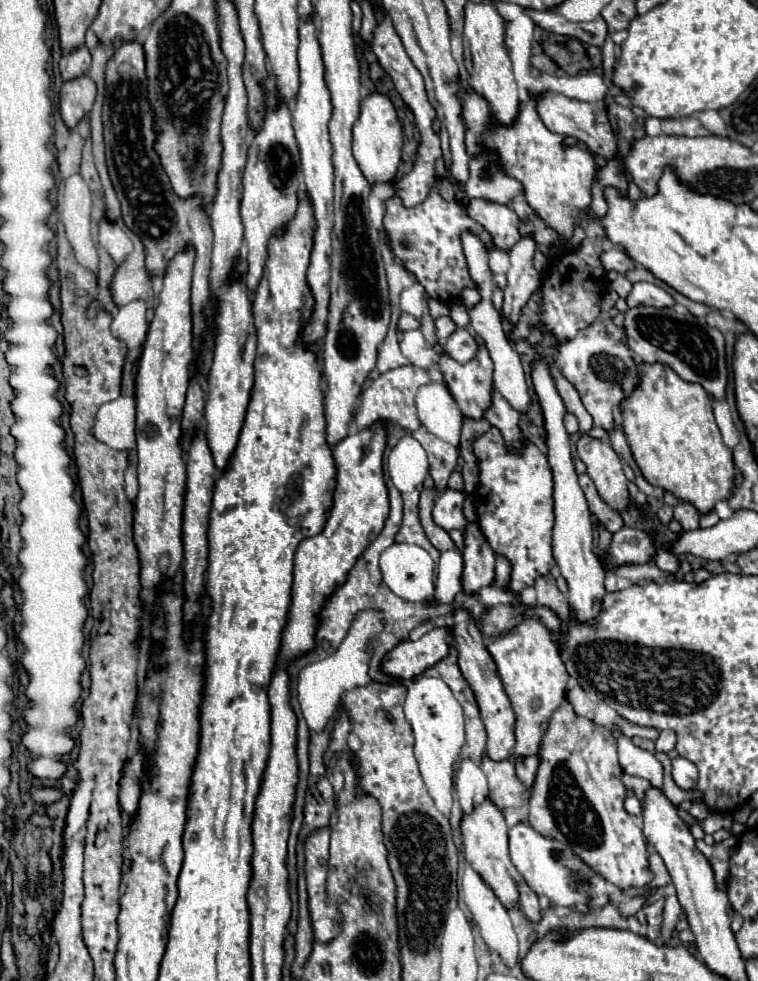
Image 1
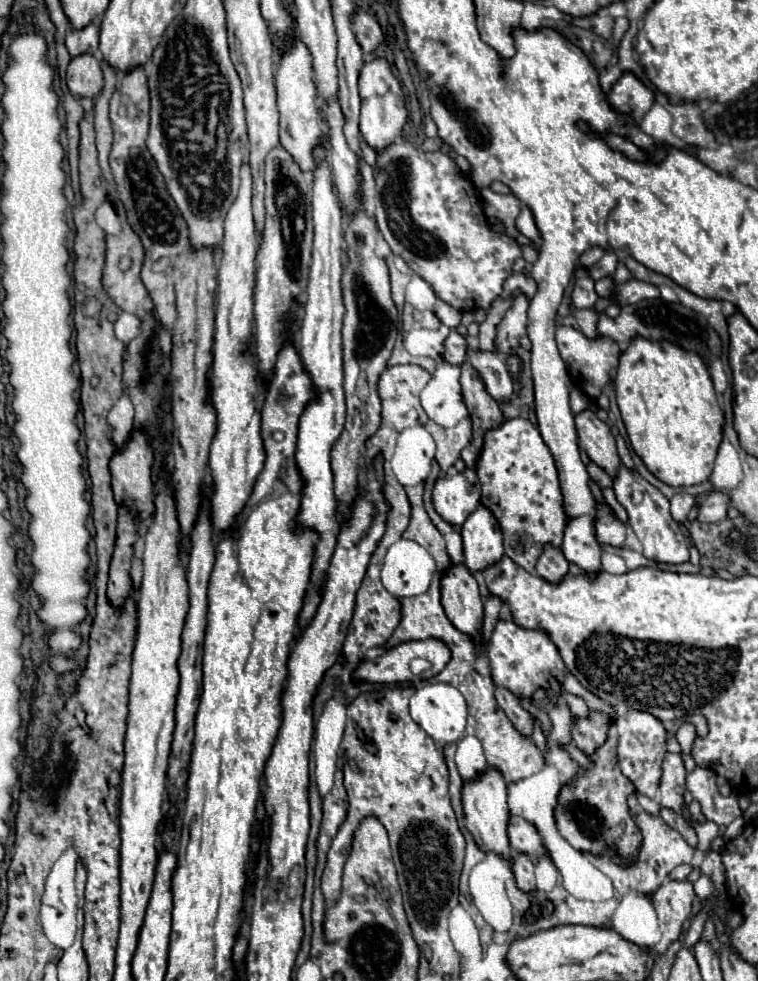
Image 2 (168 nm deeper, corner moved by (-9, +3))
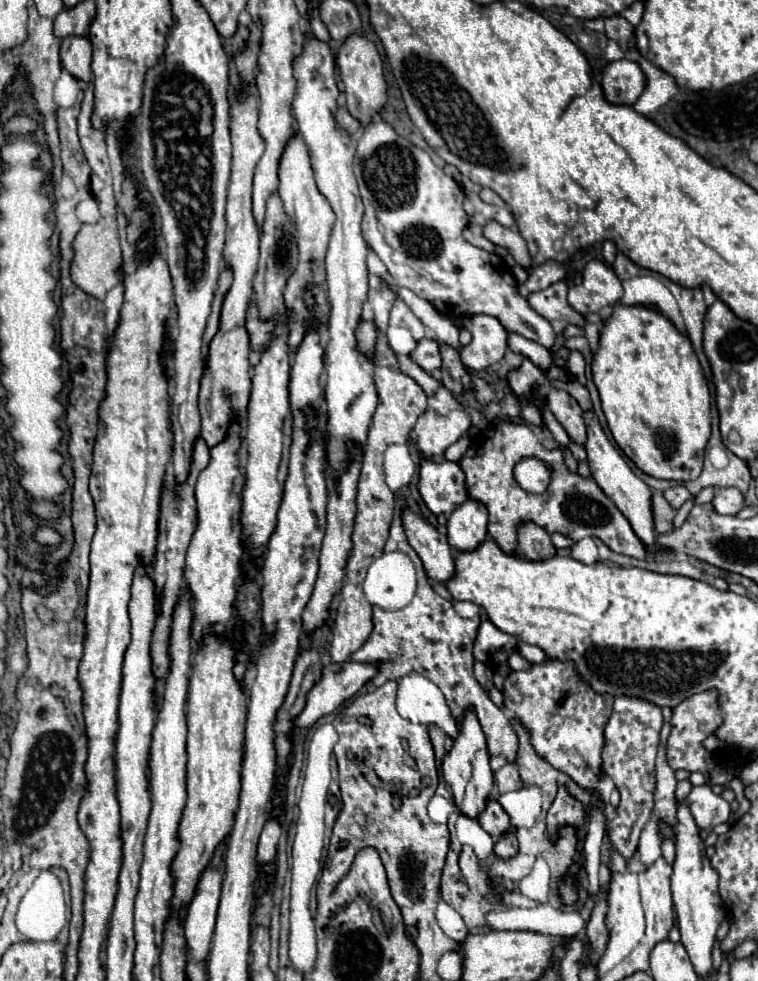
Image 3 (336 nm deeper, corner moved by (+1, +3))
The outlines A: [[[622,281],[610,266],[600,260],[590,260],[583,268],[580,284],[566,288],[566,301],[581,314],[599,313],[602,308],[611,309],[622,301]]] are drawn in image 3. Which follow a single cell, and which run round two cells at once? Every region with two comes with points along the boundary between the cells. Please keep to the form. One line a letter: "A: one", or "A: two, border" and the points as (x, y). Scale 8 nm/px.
A: one

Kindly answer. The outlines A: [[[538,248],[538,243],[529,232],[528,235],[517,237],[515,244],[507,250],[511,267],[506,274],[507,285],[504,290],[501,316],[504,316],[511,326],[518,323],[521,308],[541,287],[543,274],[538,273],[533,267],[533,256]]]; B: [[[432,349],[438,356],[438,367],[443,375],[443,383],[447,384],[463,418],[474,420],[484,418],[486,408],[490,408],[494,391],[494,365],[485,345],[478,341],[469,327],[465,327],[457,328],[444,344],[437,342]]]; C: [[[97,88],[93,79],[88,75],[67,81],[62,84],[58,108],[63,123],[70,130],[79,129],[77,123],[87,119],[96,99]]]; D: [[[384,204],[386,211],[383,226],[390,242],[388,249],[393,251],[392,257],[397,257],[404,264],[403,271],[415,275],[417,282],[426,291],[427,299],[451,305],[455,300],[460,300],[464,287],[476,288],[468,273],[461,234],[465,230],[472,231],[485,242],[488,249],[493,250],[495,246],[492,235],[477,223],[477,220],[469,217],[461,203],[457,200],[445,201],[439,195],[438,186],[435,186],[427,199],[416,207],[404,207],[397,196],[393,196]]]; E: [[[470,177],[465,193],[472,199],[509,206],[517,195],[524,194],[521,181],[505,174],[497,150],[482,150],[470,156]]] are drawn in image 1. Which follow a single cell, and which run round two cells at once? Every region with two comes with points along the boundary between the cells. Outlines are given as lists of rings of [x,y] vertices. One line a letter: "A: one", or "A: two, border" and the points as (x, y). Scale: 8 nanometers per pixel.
A: one
B: two, border (444, 344), (444, 351), (461, 362), (475, 356), (481, 344)
C: one
D: one
E: one

